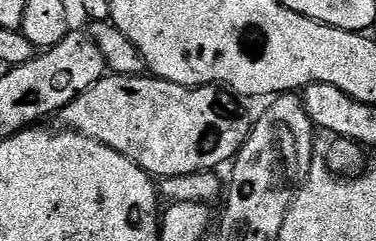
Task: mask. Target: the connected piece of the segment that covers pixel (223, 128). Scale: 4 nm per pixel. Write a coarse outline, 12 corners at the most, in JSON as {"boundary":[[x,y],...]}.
{"boundary":[[107,75],[67,130],[155,179],[233,162],[251,131],[217,85]]}

